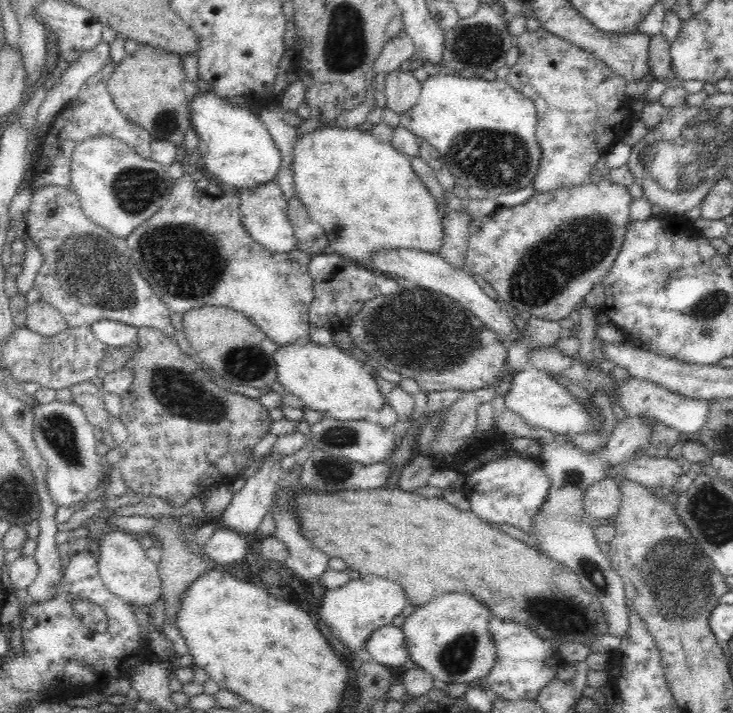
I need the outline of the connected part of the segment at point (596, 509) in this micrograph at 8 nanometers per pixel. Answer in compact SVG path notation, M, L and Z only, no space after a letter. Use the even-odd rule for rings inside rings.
M606 476L586 489L583 506L589 515L605 523L606 519L618 512L621 502L621 490L616 481Z

